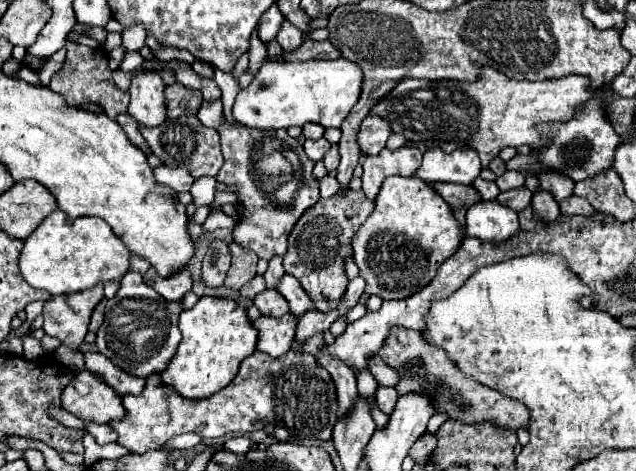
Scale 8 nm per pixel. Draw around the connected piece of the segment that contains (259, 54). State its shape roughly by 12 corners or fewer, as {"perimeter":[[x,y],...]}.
{"perimeter":[[258,26],[250,36],[250,70],[238,78],[242,88],[254,78],[266,58]]}

